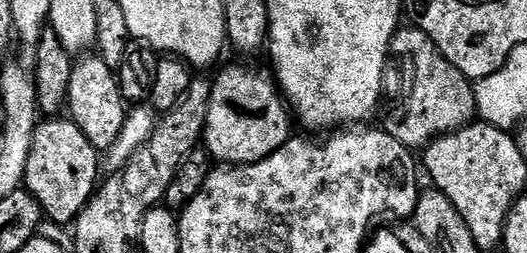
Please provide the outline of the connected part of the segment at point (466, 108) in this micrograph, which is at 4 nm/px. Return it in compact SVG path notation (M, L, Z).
M410 28L410 31L399 33L396 38L396 50L402 54L410 54L410 62L414 67L410 70L410 95L406 98L406 103L402 106L402 115L388 126L391 134L396 136L406 146L411 148L425 147L436 138L442 137L456 130L461 130L463 126L470 125L475 121L478 105L474 95L474 82L464 76L442 53L423 30Z

